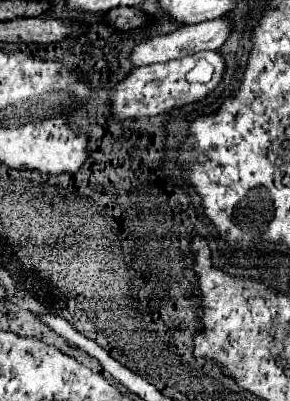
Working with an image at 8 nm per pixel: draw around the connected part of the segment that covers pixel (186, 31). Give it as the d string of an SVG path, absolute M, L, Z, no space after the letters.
M212 19L212 21L202 21L196 25L184 25L172 33L156 35L156 37L140 41L132 49L130 61L134 67L140 67L140 65L150 65L150 63L166 63L172 59L182 59L182 57L188 57L188 55L194 55L194 53L206 51L206 49L218 49L228 39L230 31L232 31L232 27L230 27L228 19Z

